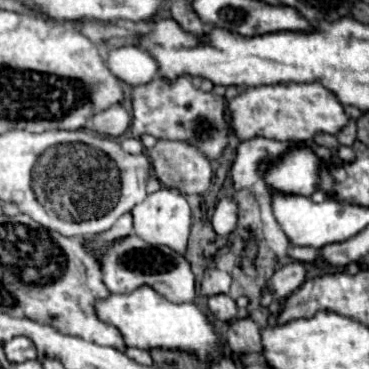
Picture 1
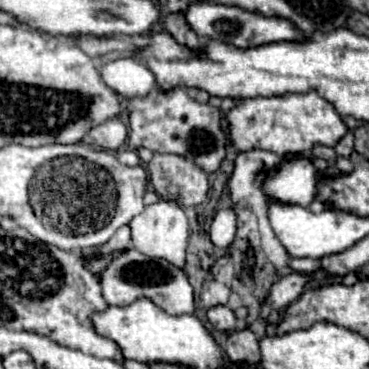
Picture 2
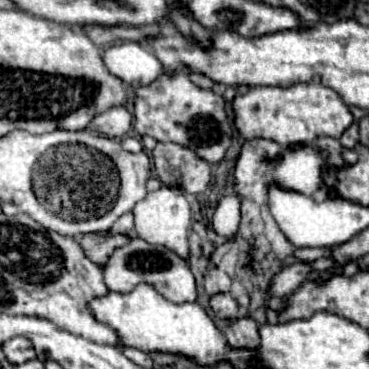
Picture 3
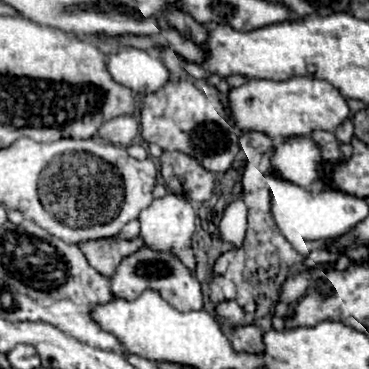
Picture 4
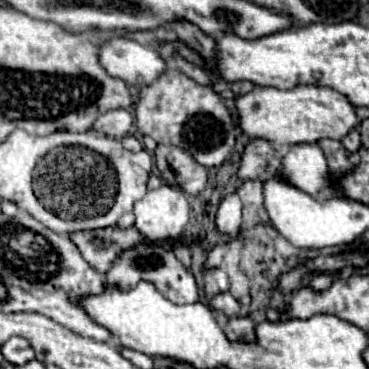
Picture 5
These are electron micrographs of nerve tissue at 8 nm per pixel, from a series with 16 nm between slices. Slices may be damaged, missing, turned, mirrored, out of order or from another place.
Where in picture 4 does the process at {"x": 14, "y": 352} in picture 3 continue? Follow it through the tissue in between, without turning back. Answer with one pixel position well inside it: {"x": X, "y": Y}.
{"x": 24, "y": 359}

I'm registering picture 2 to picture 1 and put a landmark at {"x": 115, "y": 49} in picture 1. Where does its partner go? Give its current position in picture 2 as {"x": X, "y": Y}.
{"x": 111, "y": 62}

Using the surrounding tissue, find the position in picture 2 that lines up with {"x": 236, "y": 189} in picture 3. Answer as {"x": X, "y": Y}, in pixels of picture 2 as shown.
{"x": 233, "y": 201}

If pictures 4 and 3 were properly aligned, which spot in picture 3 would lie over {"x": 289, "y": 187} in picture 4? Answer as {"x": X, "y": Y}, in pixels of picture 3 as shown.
{"x": 295, "y": 195}

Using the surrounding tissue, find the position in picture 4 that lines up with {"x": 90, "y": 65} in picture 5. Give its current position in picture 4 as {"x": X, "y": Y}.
{"x": 96, "y": 73}

